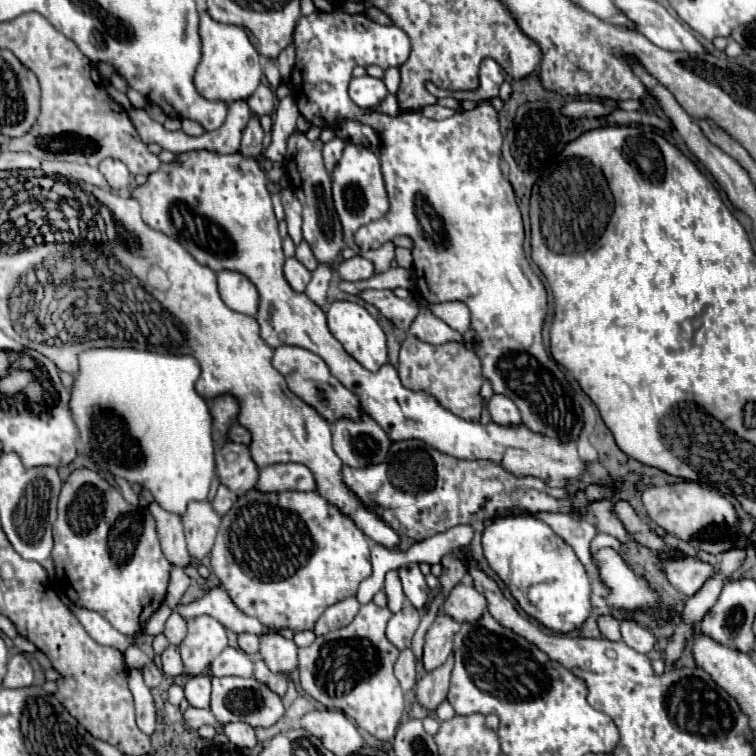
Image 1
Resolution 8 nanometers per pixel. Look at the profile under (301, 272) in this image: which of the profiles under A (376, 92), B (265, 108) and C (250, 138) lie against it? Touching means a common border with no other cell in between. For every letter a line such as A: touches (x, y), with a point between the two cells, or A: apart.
A: apart
B: apart
C: apart

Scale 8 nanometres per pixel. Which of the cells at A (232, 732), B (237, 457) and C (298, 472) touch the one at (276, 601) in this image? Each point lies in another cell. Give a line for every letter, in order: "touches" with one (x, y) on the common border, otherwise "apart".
A: apart
B: touches (247, 491)
C: touches (285, 490)

